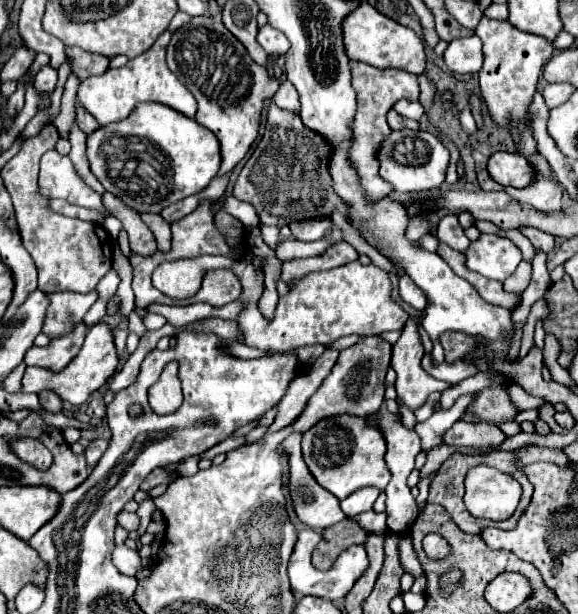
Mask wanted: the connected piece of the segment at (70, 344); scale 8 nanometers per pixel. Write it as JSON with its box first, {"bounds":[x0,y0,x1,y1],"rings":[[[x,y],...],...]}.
{"bounds":[25,323,87,373],"rings":[[[79,323],[79,327],[75,327],[75,333],[63,335],[63,339],[53,339],[51,345],[47,347],[31,347],[31,351],[27,351],[25,355],[25,363],[59,373],[79,353],[85,333],[87,333],[87,327]]]}

